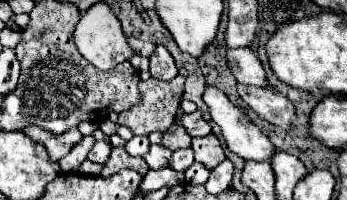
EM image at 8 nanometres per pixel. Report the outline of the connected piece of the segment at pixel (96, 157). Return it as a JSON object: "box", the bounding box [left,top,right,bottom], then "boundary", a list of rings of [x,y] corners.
{"box":[86,140,112,164],"boundary":[[[96,140],[86,158],[94,164],[104,164],[110,158],[110,152],[112,152],[112,148],[110,148],[108,140]]]}

